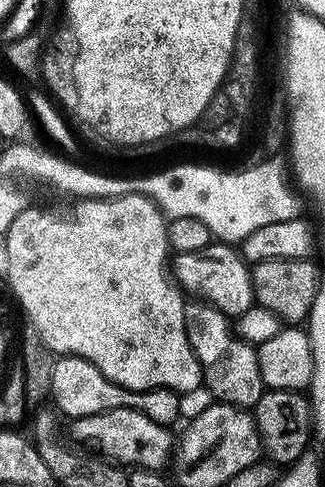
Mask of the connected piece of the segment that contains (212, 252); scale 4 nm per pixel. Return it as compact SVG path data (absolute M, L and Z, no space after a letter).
M216 241L213 242L211 247L202 249L202 253L177 254L174 259L174 278L189 296L192 294L192 297L197 300L207 301L233 321L238 321L243 315L250 313L252 307L257 306L256 290L252 280L252 267L235 246L228 246L225 243Z

